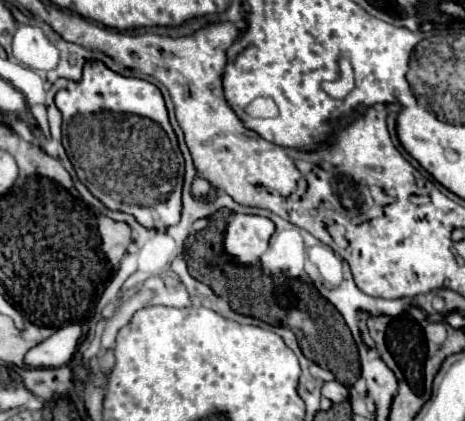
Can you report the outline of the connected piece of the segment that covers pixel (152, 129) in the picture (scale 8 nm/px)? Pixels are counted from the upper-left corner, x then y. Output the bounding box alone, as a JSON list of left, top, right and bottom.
[55,61,185,229]

